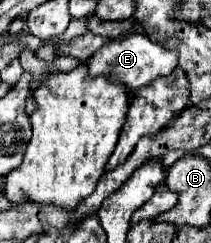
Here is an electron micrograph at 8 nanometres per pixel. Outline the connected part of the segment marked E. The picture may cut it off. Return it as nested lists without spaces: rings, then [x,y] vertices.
[[[130,33],[122,39],[114,39],[104,43],[98,49],[98,55],[90,59],[90,75],[106,75],[112,81],[122,81],[128,89],[140,89],[152,83],[154,79],[170,75],[178,63],[178,53],[174,49],[168,49],[160,43],[154,43],[148,39],[148,35],[142,33]]]

